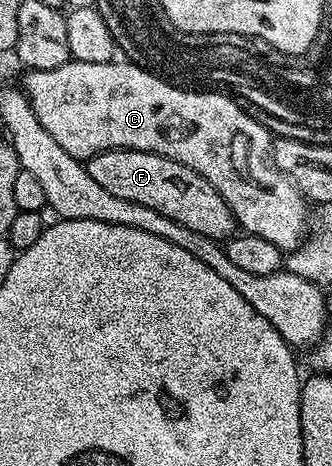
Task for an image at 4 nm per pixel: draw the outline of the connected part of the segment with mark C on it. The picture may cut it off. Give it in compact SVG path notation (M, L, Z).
M69 59L63 66L59 66L55 70L39 70L38 72L30 71L29 77L23 85L24 95L27 97L29 104L33 107L35 117L42 124L43 129L59 142L67 153L73 155L74 158L82 162L88 162L93 156L98 156L100 152L110 152L116 148L130 148L136 152L154 152L160 156L166 156L168 160L179 162L183 166L187 166L191 170L195 170L195 174L199 174L203 178L207 178L207 182L211 182L211 186L215 186L215 190L219 190L219 194L223 198L223 202L227 202L227 206L231 210L234 221L238 225L242 224L242 229L245 232L255 234L259 238L267 238L267 242L273 242L275 246L279 246L282 253L288 254L294 248L300 246L302 240L307 235L307 226L305 223L310 223L311 216L305 213L307 201L302 196L300 190L294 186L289 180L289 177L284 176L278 168L273 166L271 159L271 132L256 119L253 114L250 114L234 97L222 94L217 90L204 91L185 91L171 85L160 75L154 74L146 68L141 68L139 65L130 62L79 62L75 59Z

